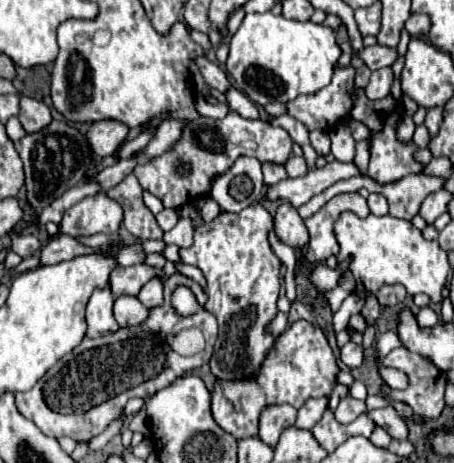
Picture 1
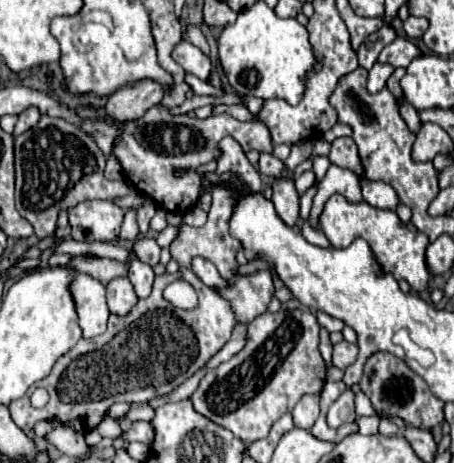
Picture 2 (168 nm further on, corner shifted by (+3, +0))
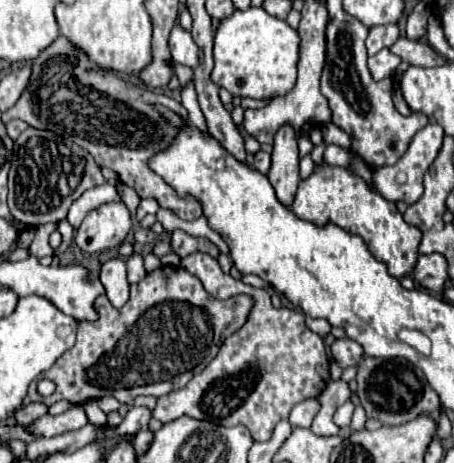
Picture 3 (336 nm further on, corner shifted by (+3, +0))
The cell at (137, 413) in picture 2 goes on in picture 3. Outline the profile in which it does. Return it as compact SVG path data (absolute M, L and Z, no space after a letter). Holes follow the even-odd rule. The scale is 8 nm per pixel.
M188 255L182 259L182 267L196 275L210 295L230 299L246 293L254 297L254 307L244 327L224 341L216 359L202 373L194 375L186 387L170 391L170 395L158 399L152 415L162 423L188 415L192 419L210 421L224 427L244 425L252 433L254 441L266 441L270 439L276 423L280 419L288 419L294 405L318 397L326 387L330 379L330 363L324 341L318 333L306 327L304 313L288 307L272 307L270 295L264 289L232 279L220 269L212 255Z

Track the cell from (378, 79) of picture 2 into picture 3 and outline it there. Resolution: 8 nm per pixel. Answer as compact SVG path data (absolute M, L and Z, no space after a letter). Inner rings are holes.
M382 49L376 55L368 57L368 69L376 81L394 75L394 71L400 63L402 63L402 59L398 59L398 55L394 55L390 49Z

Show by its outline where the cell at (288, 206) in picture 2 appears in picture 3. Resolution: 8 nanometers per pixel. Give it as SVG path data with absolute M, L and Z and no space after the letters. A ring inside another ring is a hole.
M286 123L274 135L272 167L268 171L268 179L276 191L276 197L284 205L292 203L294 191L300 181L298 159L298 133L292 125Z

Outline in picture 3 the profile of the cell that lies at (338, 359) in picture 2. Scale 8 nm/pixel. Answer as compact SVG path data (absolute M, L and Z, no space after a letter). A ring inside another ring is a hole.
M342 337L342 339L336 339L330 347L332 351L332 357L334 361L346 369L346 367L352 367L352 365L358 365L360 359L362 359L362 345L348 339L348 337Z

